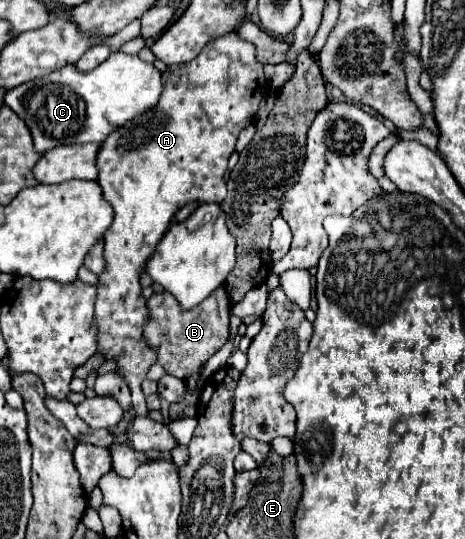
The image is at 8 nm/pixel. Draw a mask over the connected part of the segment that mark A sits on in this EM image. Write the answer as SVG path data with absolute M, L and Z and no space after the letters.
M236 32L226 34L226 36L222 36L222 38L216 38L216 40L208 42L208 46L204 46L204 50L200 52L200 56L194 58L194 60L190 60L188 64L170 66L168 72L164 72L164 92L162 92L162 96L160 96L158 106L156 106L154 110L146 112L144 116L138 116L138 118L134 118L132 122L124 124L124 126L118 128L114 134L110 134L110 136L104 140L104 144L102 144L102 150L98 152L98 160L96 160L98 172L100 172L98 184L100 184L100 188L102 188L104 200L110 202L110 206L114 208L114 222L112 222L112 226L110 226L110 228L106 230L106 234L104 234L104 242L106 242L106 246L104 246L104 260L106 260L106 266L104 266L104 274L98 276L98 284L96 284L96 288L98 288L98 298L96 298L95 301L94 312L94 326L96 326L96 330L98 330L98 338L96 338L98 348L96 348L96 352L100 352L100 354L104 356L104 360L114 360L114 362L118 364L118 374L120 374L120 376L124 378L124 382L128 384L128 388L130 388L130 392L132 392L134 410L136 410L136 414L140 414L140 416L148 414L146 396L142 394L142 382L144 382L144 378L146 378L148 368L150 368L152 364L156 364L156 352L144 342L144 326L146 326L146 322L148 322L148 318L150 318L150 312L148 312L148 308L146 308L146 298L142 296L140 274L146 270L146 262L148 262L148 258L154 254L156 244L158 244L160 238L164 236L164 232L166 232L166 228L168 228L168 224L170 224L174 212L178 212L178 210L180 210L182 206L186 206L188 202L222 202L222 200L224 200L224 194L226 194L224 172L226 172L226 168L228 168L228 158L230 158L230 154L234 152L234 146L236 146L236 140L238 140L240 130L246 128L246 124L248 124L248 122L254 118L254 114L258 112L260 100L262 100L262 96L266 95L267 89L268 82L266 82L266 78L264 78L264 68L262 68L262 64L256 60L254 46L252 46L250 42L240 40Z

